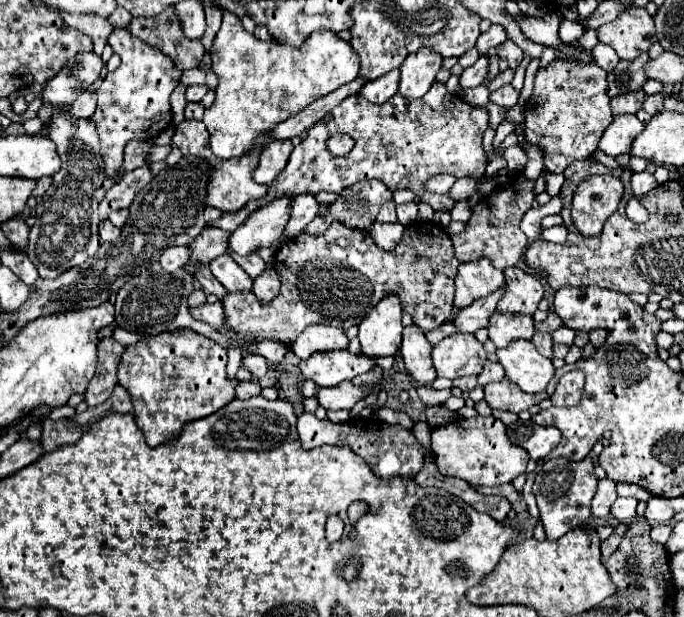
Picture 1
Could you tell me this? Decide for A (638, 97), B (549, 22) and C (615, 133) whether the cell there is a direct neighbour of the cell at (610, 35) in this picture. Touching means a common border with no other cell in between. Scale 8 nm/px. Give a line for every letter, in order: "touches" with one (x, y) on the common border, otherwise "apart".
A: apart
B: apart
C: apart

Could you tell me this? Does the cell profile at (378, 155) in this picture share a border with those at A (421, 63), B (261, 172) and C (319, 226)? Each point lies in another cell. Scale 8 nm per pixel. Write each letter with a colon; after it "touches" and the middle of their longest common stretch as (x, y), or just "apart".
A: touches (415, 98)
B: touches (283, 168)
C: touches (369, 180)

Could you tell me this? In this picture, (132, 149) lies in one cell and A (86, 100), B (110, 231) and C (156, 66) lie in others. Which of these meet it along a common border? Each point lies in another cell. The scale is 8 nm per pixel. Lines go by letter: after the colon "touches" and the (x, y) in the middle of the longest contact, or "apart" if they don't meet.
A: apart
B: apart
C: touches (126, 145)

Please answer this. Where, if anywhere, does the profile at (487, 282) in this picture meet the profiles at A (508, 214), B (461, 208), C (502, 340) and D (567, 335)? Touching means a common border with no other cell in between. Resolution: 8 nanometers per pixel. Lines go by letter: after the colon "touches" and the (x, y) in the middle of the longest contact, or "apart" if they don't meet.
A: touches (486, 258)
B: apart
C: apart
D: apart

